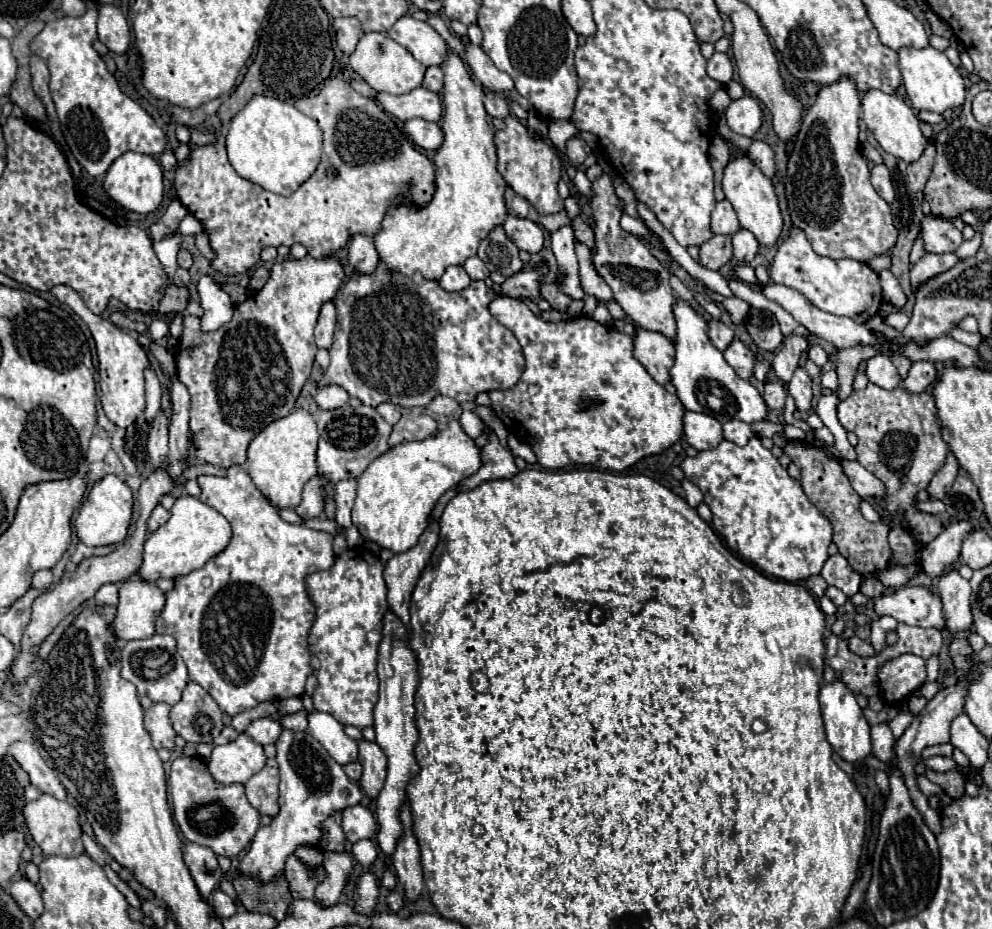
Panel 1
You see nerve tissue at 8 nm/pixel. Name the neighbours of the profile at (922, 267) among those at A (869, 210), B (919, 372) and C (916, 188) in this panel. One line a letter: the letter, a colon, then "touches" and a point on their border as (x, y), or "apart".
A: apart
B: apart
C: touches (910, 282)

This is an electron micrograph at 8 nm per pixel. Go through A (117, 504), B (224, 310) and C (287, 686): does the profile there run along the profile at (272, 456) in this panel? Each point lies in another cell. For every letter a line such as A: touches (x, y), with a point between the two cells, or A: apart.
A: apart
B: apart
C: touches (257, 488)

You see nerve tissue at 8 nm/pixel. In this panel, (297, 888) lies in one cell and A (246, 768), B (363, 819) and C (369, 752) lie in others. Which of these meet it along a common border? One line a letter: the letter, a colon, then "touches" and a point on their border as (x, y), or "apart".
A: apart
B: apart
C: apart

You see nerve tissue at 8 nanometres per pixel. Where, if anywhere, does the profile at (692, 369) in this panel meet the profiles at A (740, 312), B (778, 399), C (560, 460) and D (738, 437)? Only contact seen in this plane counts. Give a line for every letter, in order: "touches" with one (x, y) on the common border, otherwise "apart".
A: apart
B: touches (763, 399)
C: touches (681, 401)
D: touches (738, 420)

